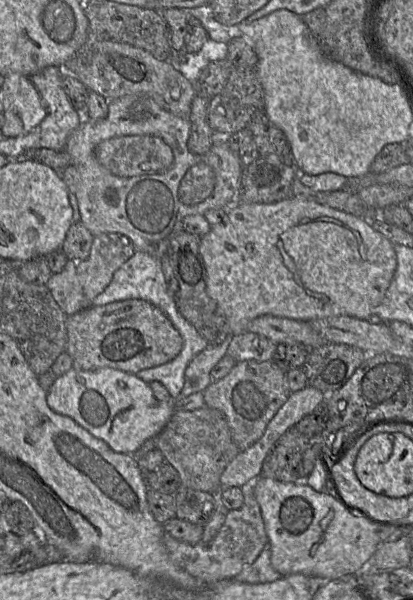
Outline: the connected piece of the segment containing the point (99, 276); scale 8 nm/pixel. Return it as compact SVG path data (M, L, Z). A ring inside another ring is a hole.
M102 233L94 236L90 254L85 259L69 259L64 269L52 273L45 285L53 298L68 316L93 305L94 299L110 284L114 273L134 254L132 241L118 233Z

